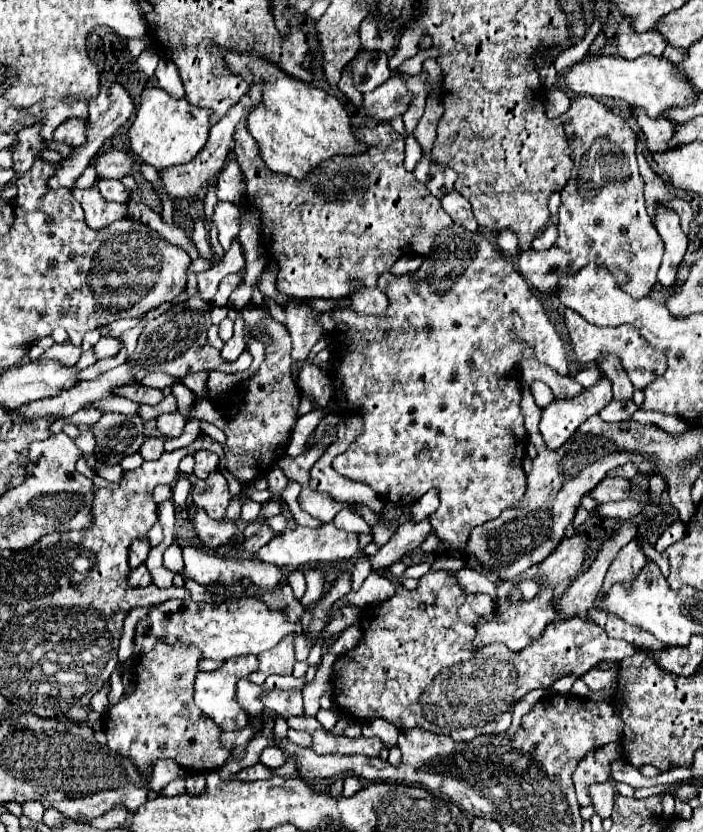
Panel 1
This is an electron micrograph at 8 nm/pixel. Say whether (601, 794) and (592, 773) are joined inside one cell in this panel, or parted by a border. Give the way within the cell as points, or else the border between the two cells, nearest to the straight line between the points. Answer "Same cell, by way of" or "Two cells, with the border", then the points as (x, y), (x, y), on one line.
Two cells, with the border (592, 805), (592, 799), (589, 795), (589, 787), (594, 784), (606, 783), (607, 781), (612, 780)

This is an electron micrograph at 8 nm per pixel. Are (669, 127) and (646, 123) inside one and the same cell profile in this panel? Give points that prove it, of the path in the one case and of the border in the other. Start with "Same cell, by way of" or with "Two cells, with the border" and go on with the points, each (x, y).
Same cell, by way of (657, 127)

